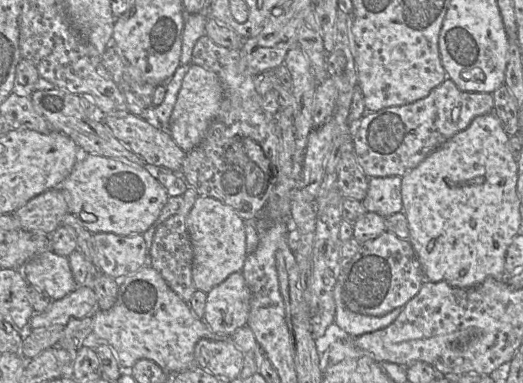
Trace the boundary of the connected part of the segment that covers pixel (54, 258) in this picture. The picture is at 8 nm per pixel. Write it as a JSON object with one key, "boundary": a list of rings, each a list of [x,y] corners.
{"boundary":[[[51,250],[28,260],[21,272],[29,285],[46,293],[53,301],[64,298],[77,288],[68,257]]]}

